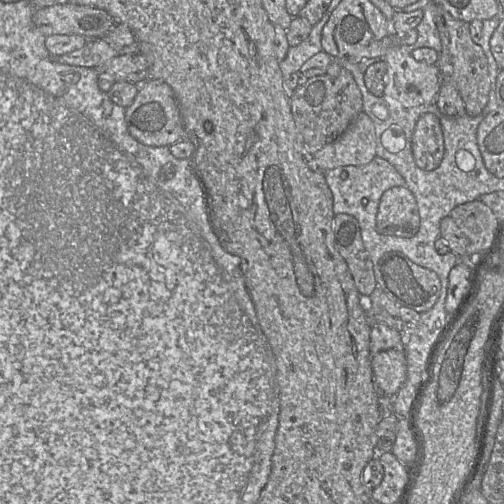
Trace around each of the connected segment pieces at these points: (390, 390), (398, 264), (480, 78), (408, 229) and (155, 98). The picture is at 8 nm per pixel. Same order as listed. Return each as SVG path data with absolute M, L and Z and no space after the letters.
M390 349L373 354L371 367L379 392L395 396L407 379L405 350Z
M386 252L374 265L376 288L383 290L398 306L411 308L418 313L424 313L433 308L441 291L438 275L427 268L413 263L403 253Z
M438 6L436 13L436 27L441 40L441 52L437 66L443 79L453 81L465 104L465 112L475 117L483 111L488 103L490 79L488 61L482 47L476 44L470 35L470 24L455 19L448 11Z
M396 186L386 190L376 216L377 231L383 235L411 238L419 226L418 205L409 188Z
M149 79L139 85L133 102L125 108L125 119L130 134L148 146L166 146L186 138L181 111L172 88L164 81Z

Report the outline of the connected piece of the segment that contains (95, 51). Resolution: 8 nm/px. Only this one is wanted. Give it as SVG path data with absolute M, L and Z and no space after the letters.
M98 37L89 39L81 49L54 57L58 62L64 64L99 67L116 57L117 54L117 51L103 37Z

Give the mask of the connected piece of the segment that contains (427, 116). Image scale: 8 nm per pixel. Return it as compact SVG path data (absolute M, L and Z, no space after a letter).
M425 113L417 120L412 151L416 165L424 171L432 171L441 163L444 140L440 120L435 114Z

